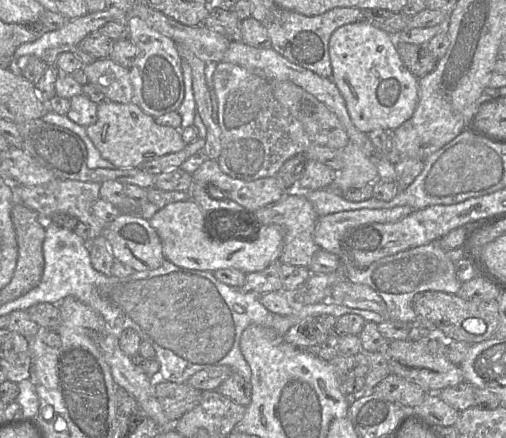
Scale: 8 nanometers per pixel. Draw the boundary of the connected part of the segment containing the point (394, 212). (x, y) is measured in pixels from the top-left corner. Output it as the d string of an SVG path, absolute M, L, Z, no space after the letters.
M396 206L389 209L359 209L341 211L317 220L314 241L318 247L333 253L340 258L342 252L342 237L352 228L372 223L394 223L415 210L410 206Z

